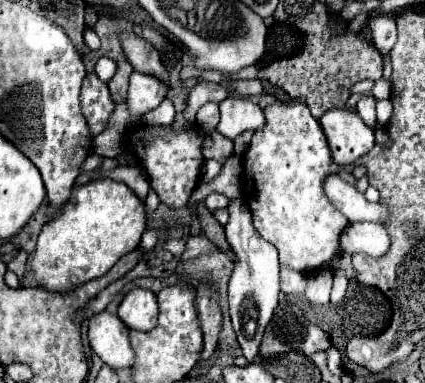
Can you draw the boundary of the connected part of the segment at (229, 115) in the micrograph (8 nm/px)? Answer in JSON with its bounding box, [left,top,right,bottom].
[216,98,264,140]

